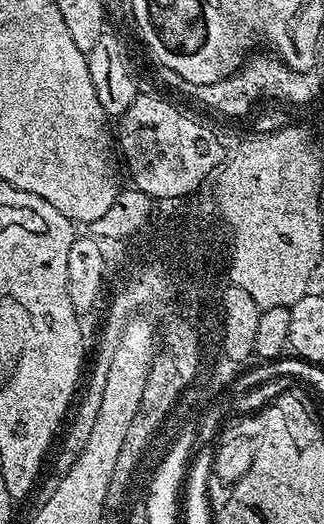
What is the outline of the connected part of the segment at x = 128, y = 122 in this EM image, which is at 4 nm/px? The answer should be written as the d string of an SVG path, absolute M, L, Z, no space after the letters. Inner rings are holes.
M139 93L119 117L118 124L118 148L126 158L131 183L153 200L195 193L200 188L198 180L202 174L218 160L226 160L226 148L218 148L218 142L206 130L200 130L160 100L150 100L143 93Z

